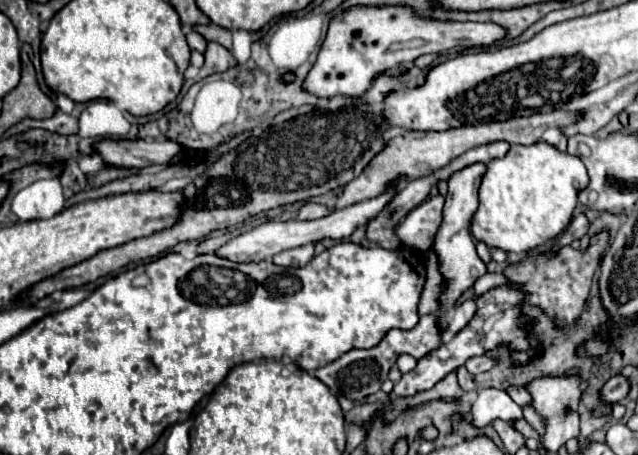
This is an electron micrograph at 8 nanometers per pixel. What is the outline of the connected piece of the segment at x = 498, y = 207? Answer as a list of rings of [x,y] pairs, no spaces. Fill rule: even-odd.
[[[539,141],[533,145],[513,145],[509,153],[501,159],[487,163],[487,171],[479,189],[479,209],[471,221],[471,233],[475,239],[487,243],[489,247],[499,247],[505,253],[527,253],[539,245],[553,241],[559,233],[565,231],[573,217],[577,205],[577,195],[589,183],[587,169],[579,157],[559,151],[557,147]]]

